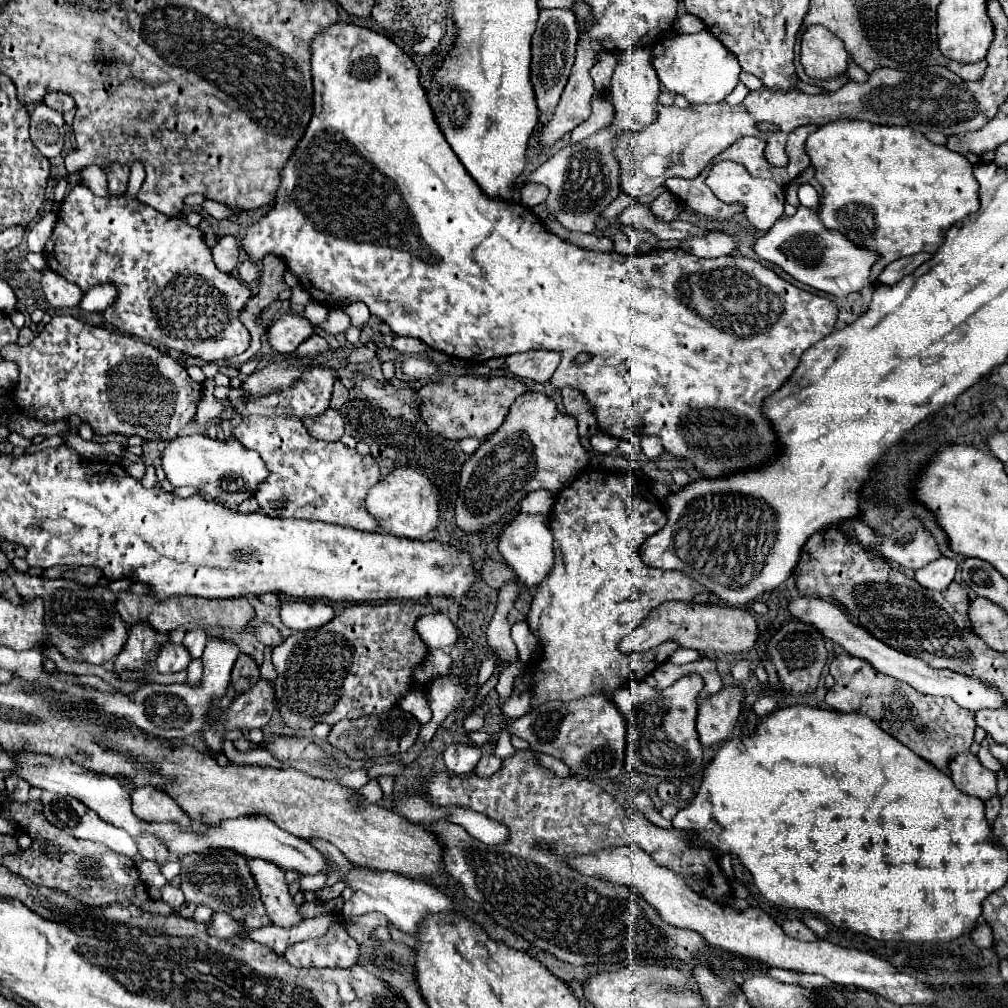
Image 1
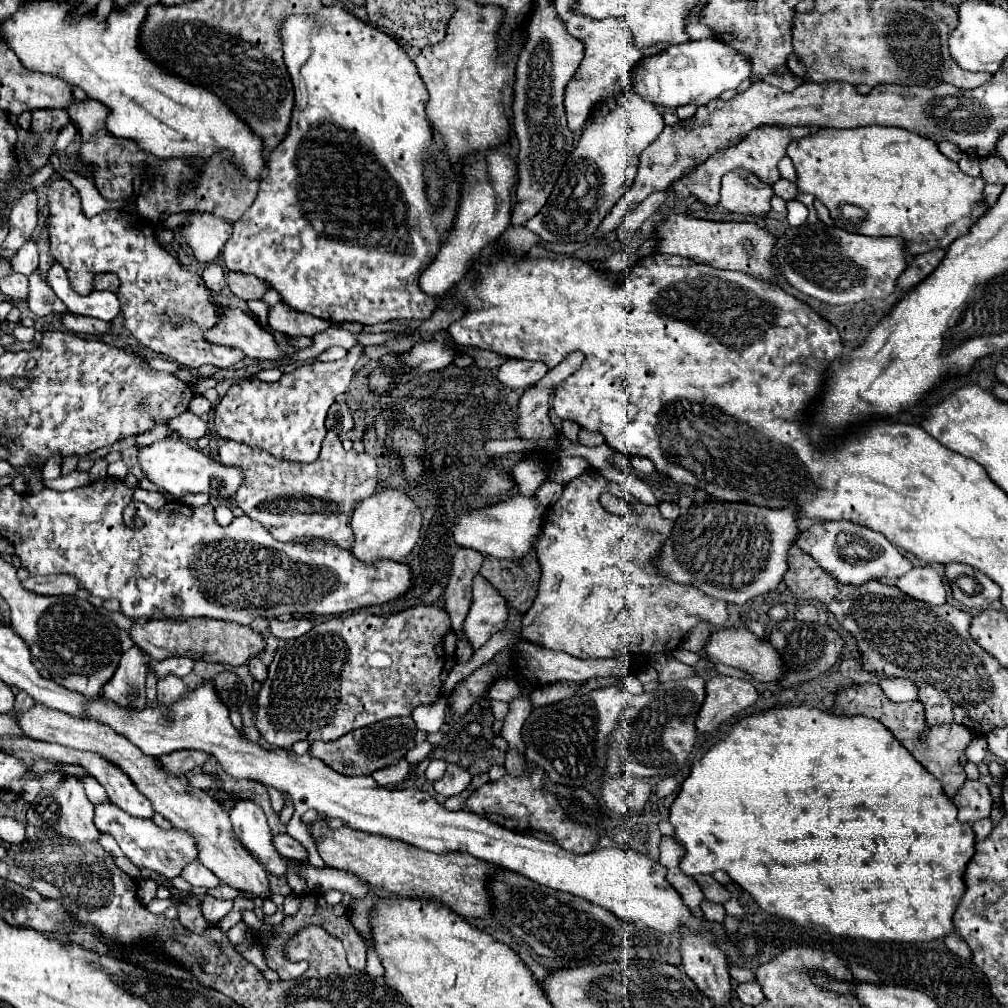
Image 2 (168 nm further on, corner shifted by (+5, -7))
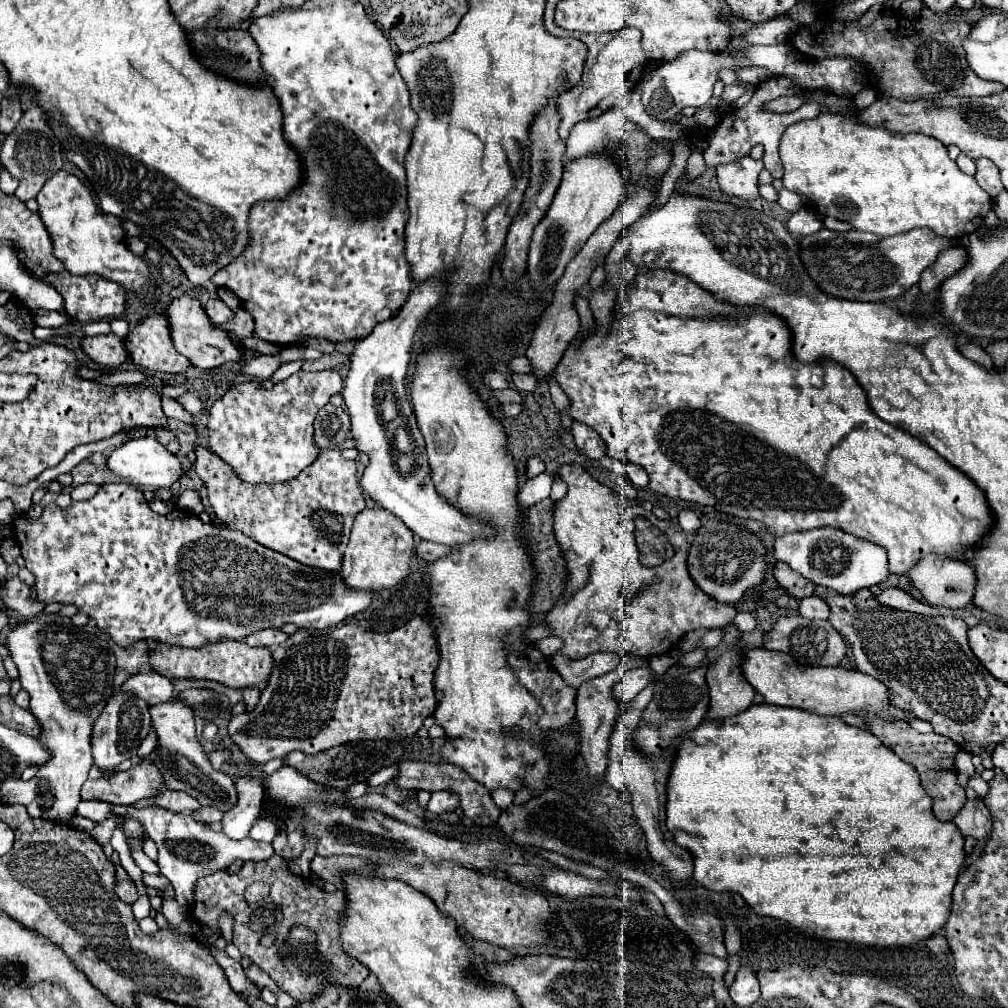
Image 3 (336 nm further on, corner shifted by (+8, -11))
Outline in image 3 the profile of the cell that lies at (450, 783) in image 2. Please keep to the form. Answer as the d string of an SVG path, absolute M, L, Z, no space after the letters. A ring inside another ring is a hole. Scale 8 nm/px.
M434 791L430 801L428 801L428 811L432 813L446 813L446 811L454 811L458 807L458 795L454 791Z

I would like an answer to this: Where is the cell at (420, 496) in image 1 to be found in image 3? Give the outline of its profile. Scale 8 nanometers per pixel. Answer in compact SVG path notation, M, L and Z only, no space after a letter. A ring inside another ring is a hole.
M366 507L354 519L350 541L342 559L342 577L352 589L390 589L408 575L412 549L414 533L402 519L380 507Z

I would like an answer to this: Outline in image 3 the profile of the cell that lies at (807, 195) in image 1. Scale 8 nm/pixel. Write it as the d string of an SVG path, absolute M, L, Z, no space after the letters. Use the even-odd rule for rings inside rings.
M806 207L798 209L796 213L792 213L792 217L788 219L788 231L794 235L794 237L802 237L802 235L810 235L810 233L816 233L818 229L822 229L824 223L822 223L822 217Z

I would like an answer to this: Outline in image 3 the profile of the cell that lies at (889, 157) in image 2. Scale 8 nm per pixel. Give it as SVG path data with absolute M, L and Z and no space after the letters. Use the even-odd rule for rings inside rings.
M820 113L816 119L812 121L800 121L800 123L794 123L792 127L786 129L786 133L782 135L780 139L780 159L782 159L782 165L784 165L784 187L798 193L804 207L816 211L818 215L826 217L836 217L844 223L848 223L854 231L862 231L862 233L874 233L878 237L890 237L890 235L896 235L896 233L906 233L906 231L912 231L916 227L924 227L924 229L930 229L934 231L936 235L942 235L946 239L956 239L956 237L962 237L962 235L970 235L974 231L978 231L982 225L984 225L984 217L986 213L992 209L992 197L976 183L974 177L970 175L964 175L958 165L948 157L948 151L946 147L938 141L938 139L932 139L928 135L896 135L896 133L890 133L882 127L864 127L856 121L854 115L842 115L842 113Z

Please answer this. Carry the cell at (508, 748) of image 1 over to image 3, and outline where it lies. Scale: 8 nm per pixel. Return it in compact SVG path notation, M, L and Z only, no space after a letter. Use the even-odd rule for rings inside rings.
M498 788L491 792L491 797L497 807L503 811L513 803L514 794L508 789Z

